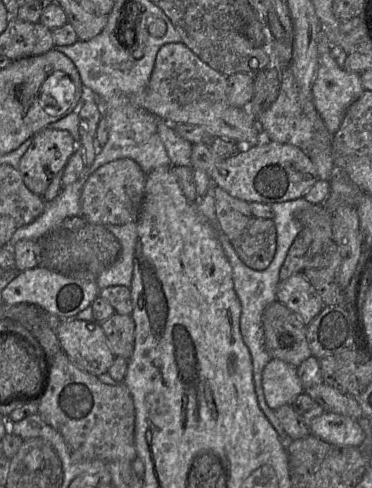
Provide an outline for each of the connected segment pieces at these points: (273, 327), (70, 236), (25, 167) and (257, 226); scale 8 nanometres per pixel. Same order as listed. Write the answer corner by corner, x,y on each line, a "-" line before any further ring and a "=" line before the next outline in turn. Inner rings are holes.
276,300
263,312
265,349
272,359
279,359
298,368
312,356
306,338
307,326
298,315
=
90,223
77,230
61,227
54,229
37,239
35,243
37,267
61,275
69,275
72,272
89,272
99,276
116,262
120,252
120,242
106,227
=
45,127
34,134
18,166
26,187
42,197
75,150
76,141
67,130
=
253,217
243,233
232,240
232,246
248,267
263,271
274,258
276,238
276,227
272,219

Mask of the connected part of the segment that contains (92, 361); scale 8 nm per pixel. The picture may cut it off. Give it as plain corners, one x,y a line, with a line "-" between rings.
62,319
57,330
63,352
80,369
96,377
107,373
113,354
101,323

